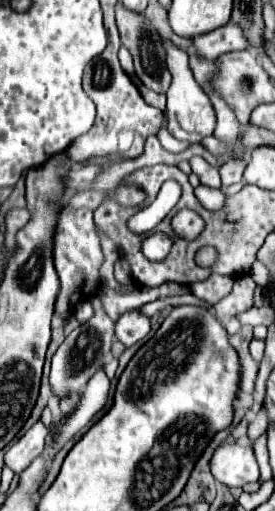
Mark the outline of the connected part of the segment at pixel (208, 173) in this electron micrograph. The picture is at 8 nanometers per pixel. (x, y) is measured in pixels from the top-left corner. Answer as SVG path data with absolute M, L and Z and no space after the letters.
M193 156L193 158L189 160L189 164L191 164L191 170L199 176L201 184L205 184L205 186L221 186L219 170L213 168L211 164L207 164L201 156Z

